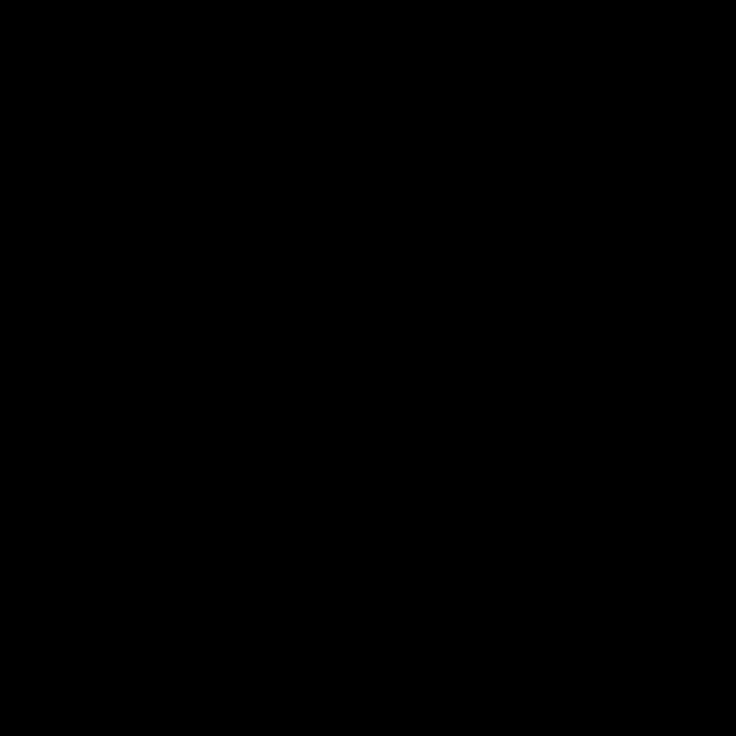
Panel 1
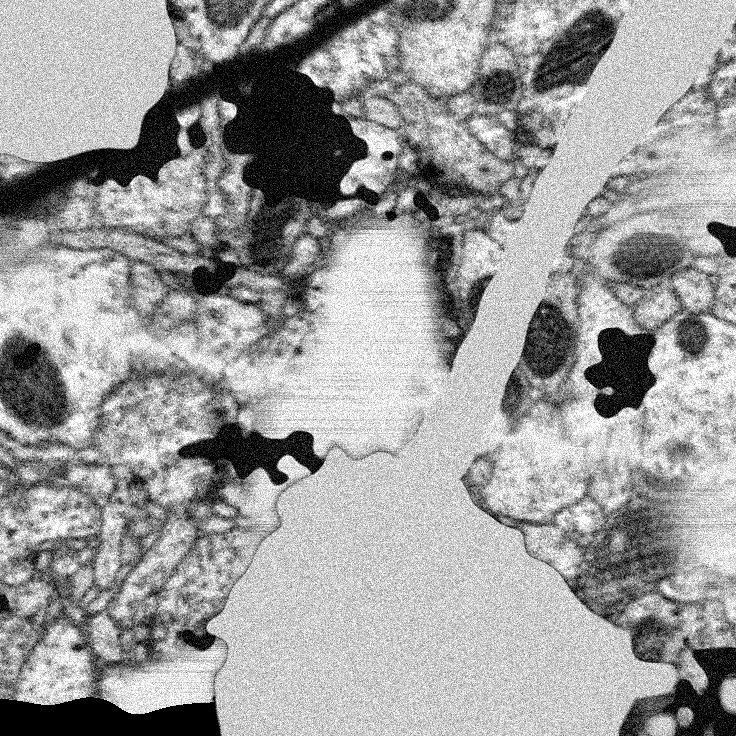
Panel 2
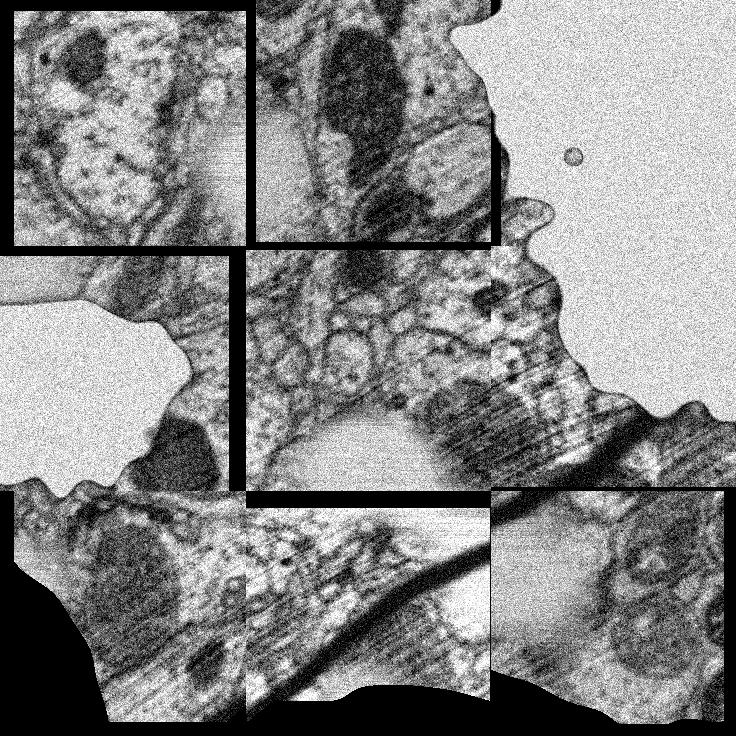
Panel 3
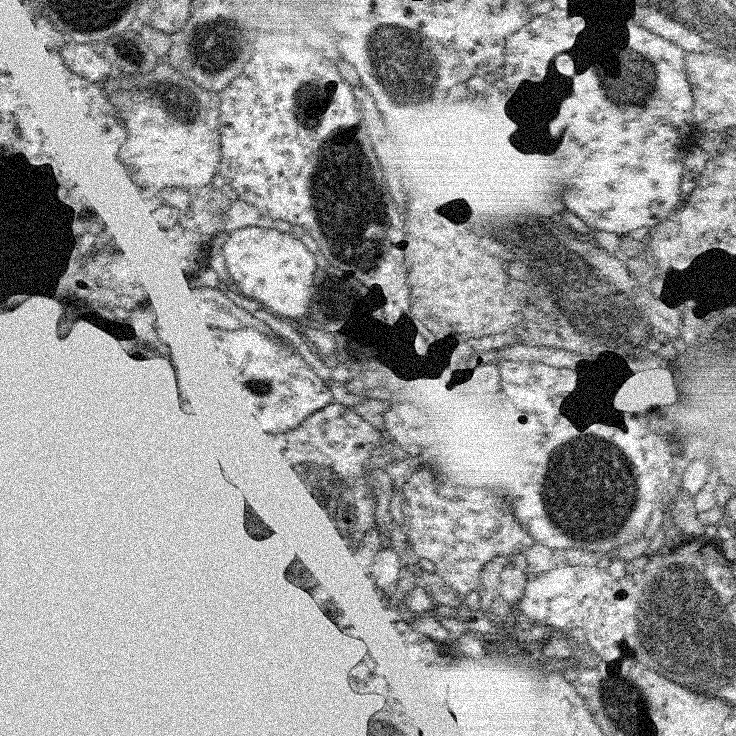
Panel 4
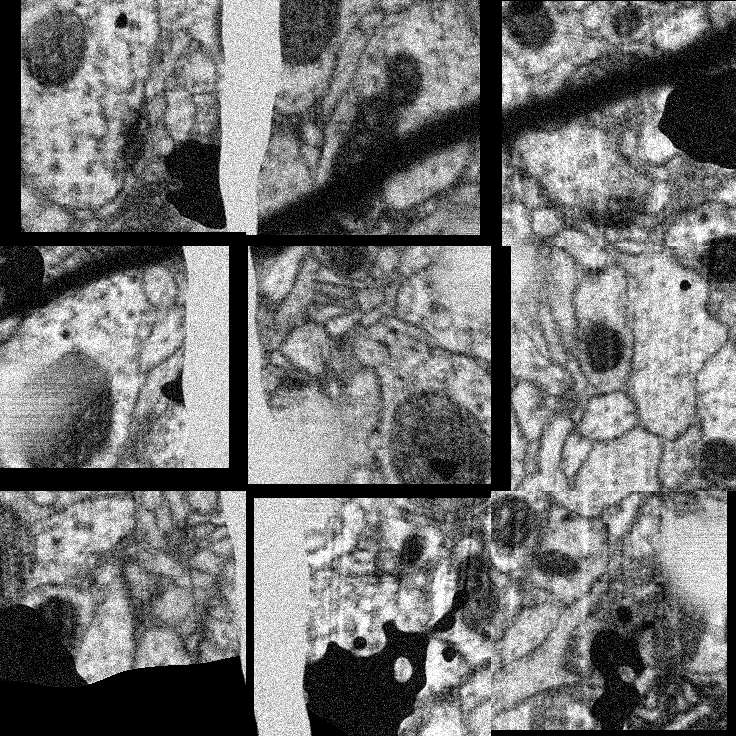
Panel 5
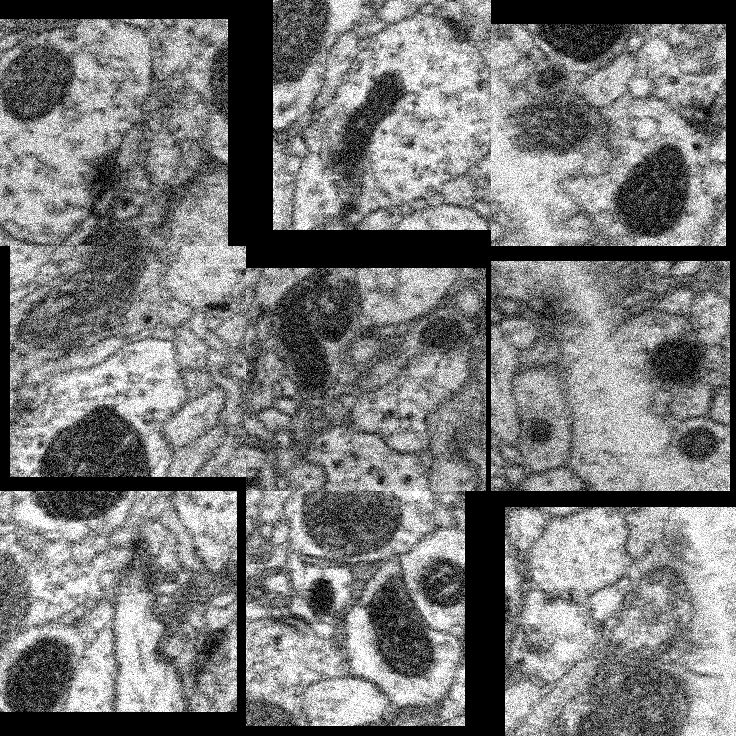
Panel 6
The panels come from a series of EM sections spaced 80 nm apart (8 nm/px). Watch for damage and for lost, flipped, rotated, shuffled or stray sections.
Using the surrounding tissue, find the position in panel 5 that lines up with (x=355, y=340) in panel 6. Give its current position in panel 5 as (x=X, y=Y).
(x=379, y=221)

